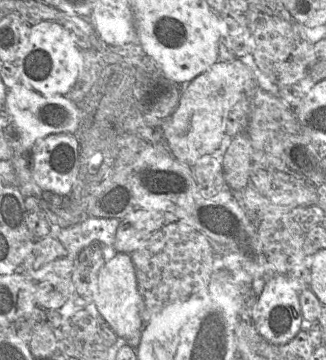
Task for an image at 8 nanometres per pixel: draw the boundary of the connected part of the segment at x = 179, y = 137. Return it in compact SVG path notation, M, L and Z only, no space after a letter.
M218 60L210 69L189 82L179 103L165 122L165 141L173 155L193 167L205 155L213 154L224 142L225 121L230 109L253 81L254 71L241 60Z

